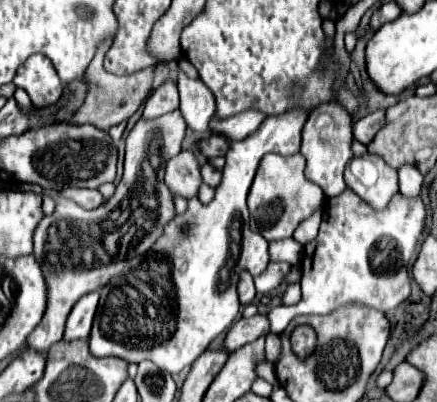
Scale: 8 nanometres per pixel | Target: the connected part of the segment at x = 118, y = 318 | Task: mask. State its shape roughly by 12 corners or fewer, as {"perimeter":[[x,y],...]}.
{"perimeter":[[303,111],[233,141],[191,199],[99,293],[95,357],[171,375],[229,331],[269,263],[247,193],[293,155]]}

